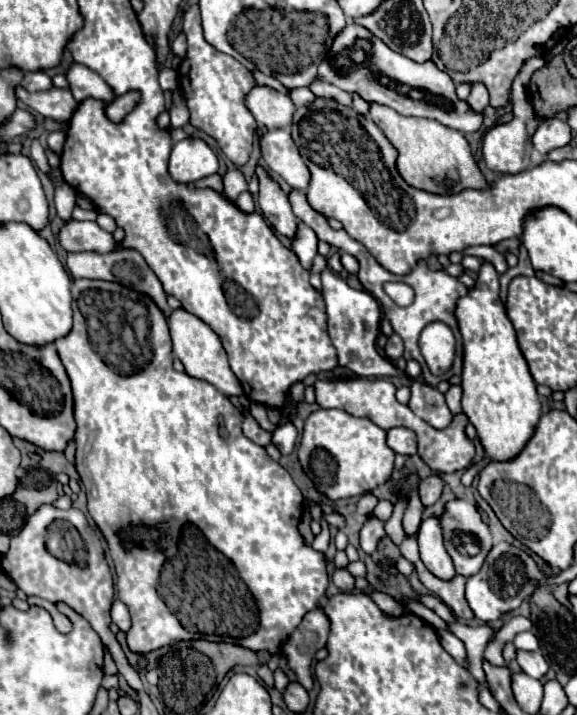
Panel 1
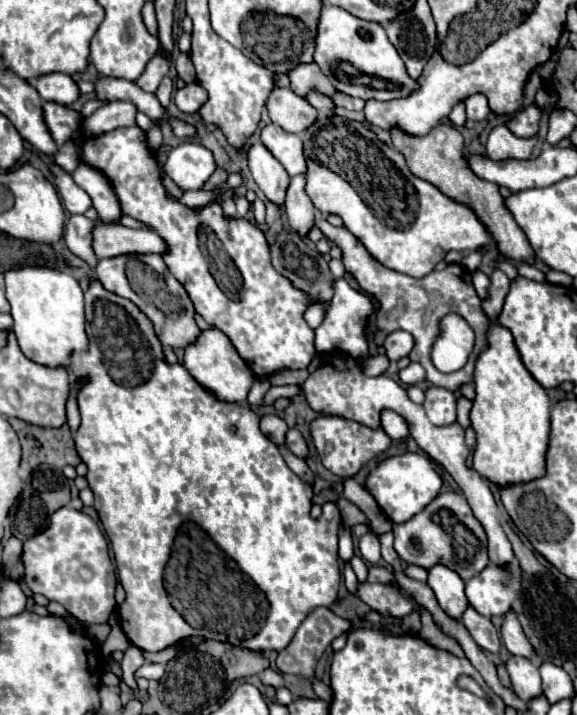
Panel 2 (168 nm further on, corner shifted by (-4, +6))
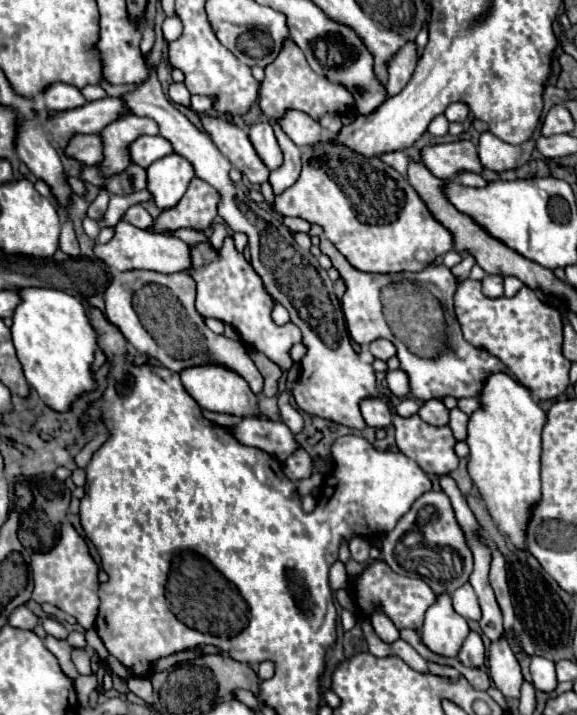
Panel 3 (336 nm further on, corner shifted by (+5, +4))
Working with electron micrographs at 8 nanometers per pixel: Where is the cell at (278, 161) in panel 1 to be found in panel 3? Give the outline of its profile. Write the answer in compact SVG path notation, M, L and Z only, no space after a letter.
M269 122L253 124L249 130L249 140L251 140L257 156L269 170L281 166L281 148L277 144L277 138L273 136L273 128Z

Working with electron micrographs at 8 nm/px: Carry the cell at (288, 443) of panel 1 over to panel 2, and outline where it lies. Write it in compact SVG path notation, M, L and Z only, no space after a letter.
M290 428L290 430L286 432L286 446L288 446L298 458L306 458L308 446L306 446L302 434L300 434L296 428Z

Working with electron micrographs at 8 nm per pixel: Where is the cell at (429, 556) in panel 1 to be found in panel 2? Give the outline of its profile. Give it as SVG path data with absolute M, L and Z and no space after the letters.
M434 564L428 570L428 586L434 590L440 608L452 616L460 618L466 610L468 600L464 594L464 580L444 564Z

